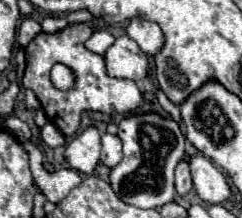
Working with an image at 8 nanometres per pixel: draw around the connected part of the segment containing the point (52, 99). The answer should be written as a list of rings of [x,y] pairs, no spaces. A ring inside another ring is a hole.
[[[69,24],[67,28],[63,28],[61,32],[55,32],[55,34],[41,32],[25,48],[27,68],[25,68],[21,84],[23,84],[23,88],[31,88],[37,94],[49,120],[55,122],[67,138],[75,136],[75,132],[79,130],[81,114],[85,110],[95,110],[95,112],[103,112],[103,114],[111,114],[111,116],[113,114],[125,116],[125,114],[133,114],[143,104],[143,96],[133,80],[119,80],[119,78],[107,76],[103,56],[93,54],[91,50],[87,50],[83,46],[83,42],[91,36],[91,32],[93,30],[87,24]],[[57,62],[65,64],[73,72],[75,86],[71,90],[59,90],[53,86],[51,68]]]

